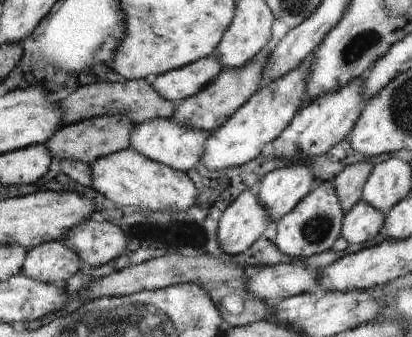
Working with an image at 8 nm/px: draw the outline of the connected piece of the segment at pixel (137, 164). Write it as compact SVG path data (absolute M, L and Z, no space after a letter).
M126 148L103 158L97 158L91 167L91 187L120 207L131 207L157 212L185 212L197 200L197 188L190 173L173 170L161 162L151 160L135 148Z

